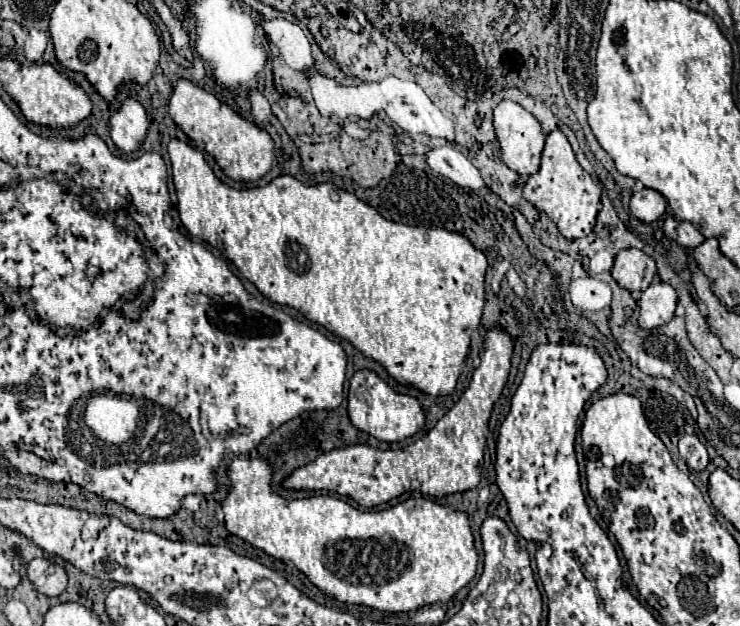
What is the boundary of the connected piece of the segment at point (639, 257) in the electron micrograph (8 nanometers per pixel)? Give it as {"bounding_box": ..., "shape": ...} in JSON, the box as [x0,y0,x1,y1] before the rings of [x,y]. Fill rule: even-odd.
{"bounding_box":[612,248,656,290],"shape":[[[640,248],[620,250],[614,258],[612,278],[626,290],[646,290],[656,276],[656,262]]]}

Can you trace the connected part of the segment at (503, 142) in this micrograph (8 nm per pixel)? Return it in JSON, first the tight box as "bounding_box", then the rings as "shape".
{"bounding_box":[494,100,546,176],"shape":[[[502,100],[494,108],[494,128],[496,128],[498,142],[500,142],[504,164],[508,168],[512,168],[514,172],[518,172],[520,176],[536,174],[538,166],[540,166],[540,156],[542,156],[542,150],[544,150],[544,142],[546,142],[546,134],[542,132],[540,122],[530,112],[526,112],[522,106],[518,106],[516,102]]]}

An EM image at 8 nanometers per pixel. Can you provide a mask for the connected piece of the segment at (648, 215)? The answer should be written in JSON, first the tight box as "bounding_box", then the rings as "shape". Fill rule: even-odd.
{"bounding_box":[630,188,666,222],"shape":[[[652,188],[638,190],[630,200],[630,212],[642,222],[654,222],[666,212],[666,198]]]}

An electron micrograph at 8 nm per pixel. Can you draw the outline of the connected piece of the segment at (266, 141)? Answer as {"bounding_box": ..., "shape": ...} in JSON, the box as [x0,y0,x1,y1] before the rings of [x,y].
{"bounding_box":[168,78,274,182],"shape":[[[180,78],[170,96],[168,112],[190,140],[204,144],[204,150],[216,158],[228,178],[254,182],[266,172],[270,172],[274,154],[274,140],[270,138],[270,134],[258,128],[254,122],[244,120],[238,112],[234,112],[228,104],[220,102],[214,94],[202,90],[190,80]]]}

